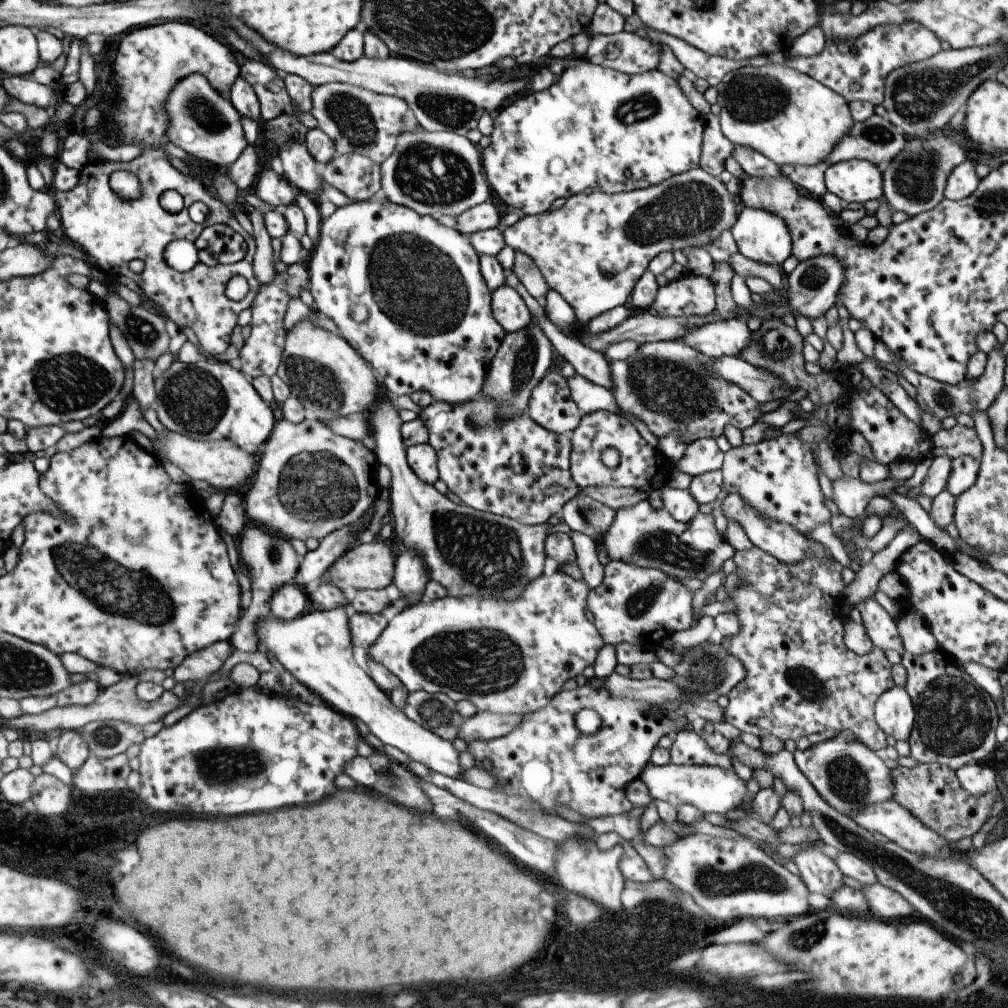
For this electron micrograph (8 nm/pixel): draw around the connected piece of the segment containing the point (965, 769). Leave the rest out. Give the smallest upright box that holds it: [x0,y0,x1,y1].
[955,763,996,796]

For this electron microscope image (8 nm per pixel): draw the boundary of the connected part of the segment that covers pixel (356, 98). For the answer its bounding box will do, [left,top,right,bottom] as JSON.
[309,83,421,165]

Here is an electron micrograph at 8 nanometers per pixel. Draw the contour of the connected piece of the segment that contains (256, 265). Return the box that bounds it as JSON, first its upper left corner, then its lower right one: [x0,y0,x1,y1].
[248,208,276,286]

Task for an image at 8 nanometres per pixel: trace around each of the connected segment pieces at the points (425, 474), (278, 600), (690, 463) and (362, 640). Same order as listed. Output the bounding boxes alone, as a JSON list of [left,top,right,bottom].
[[406,443,440,485],[271,582,307,620],[673,439,724,478],[348,611,388,650]]

